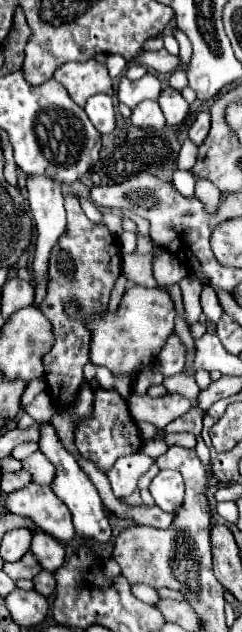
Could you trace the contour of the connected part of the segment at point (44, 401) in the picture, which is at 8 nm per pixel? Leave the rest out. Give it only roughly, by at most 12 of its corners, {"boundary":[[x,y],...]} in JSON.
{"boundary":[[40,392],[26,408],[36,422],[56,412],[50,392]]}

